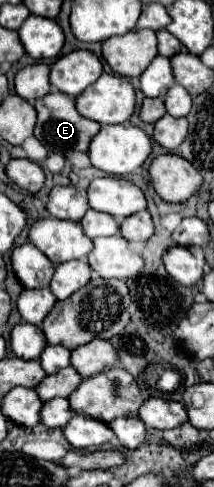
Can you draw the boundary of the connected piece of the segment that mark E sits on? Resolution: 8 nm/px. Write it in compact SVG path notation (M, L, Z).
M51 91L45 97L35 101L35 109L37 109L37 127L35 127L35 137L43 143L43 147L49 153L61 153L67 155L69 151L83 151L87 153L91 139L97 135L97 131L101 129L101 125L97 121L91 121L87 117L83 117L77 107L75 107L75 99L71 95L65 95L61 91Z

